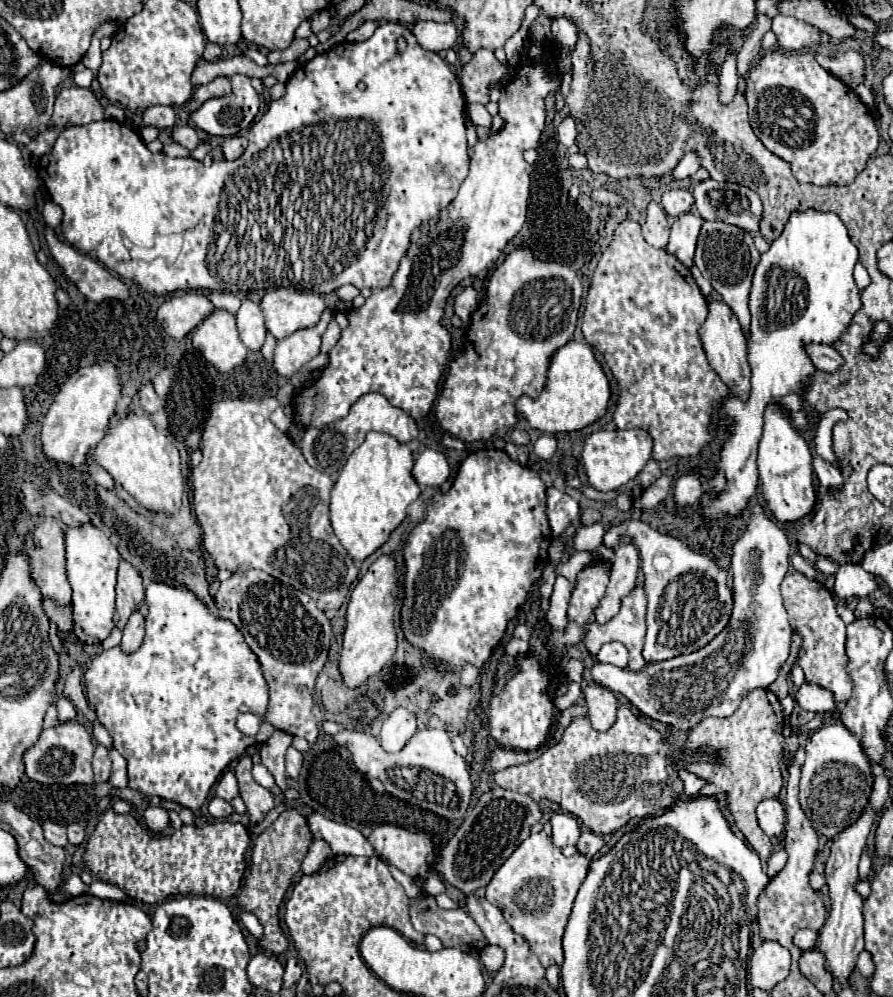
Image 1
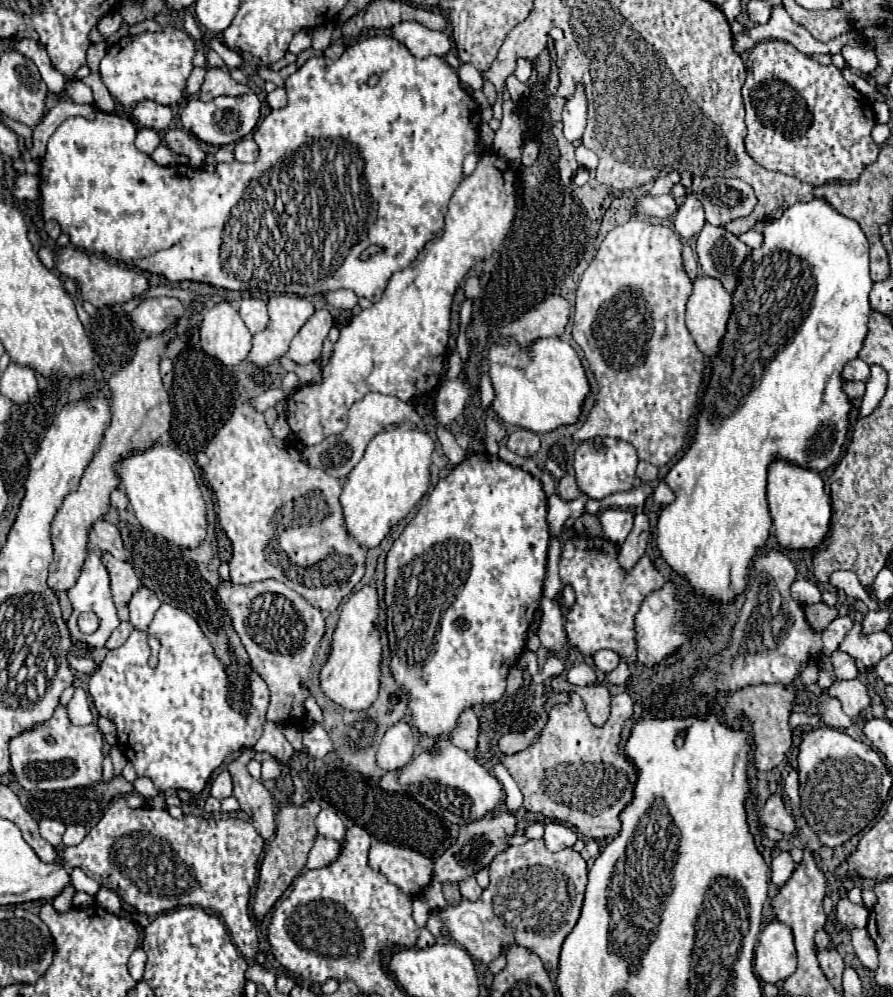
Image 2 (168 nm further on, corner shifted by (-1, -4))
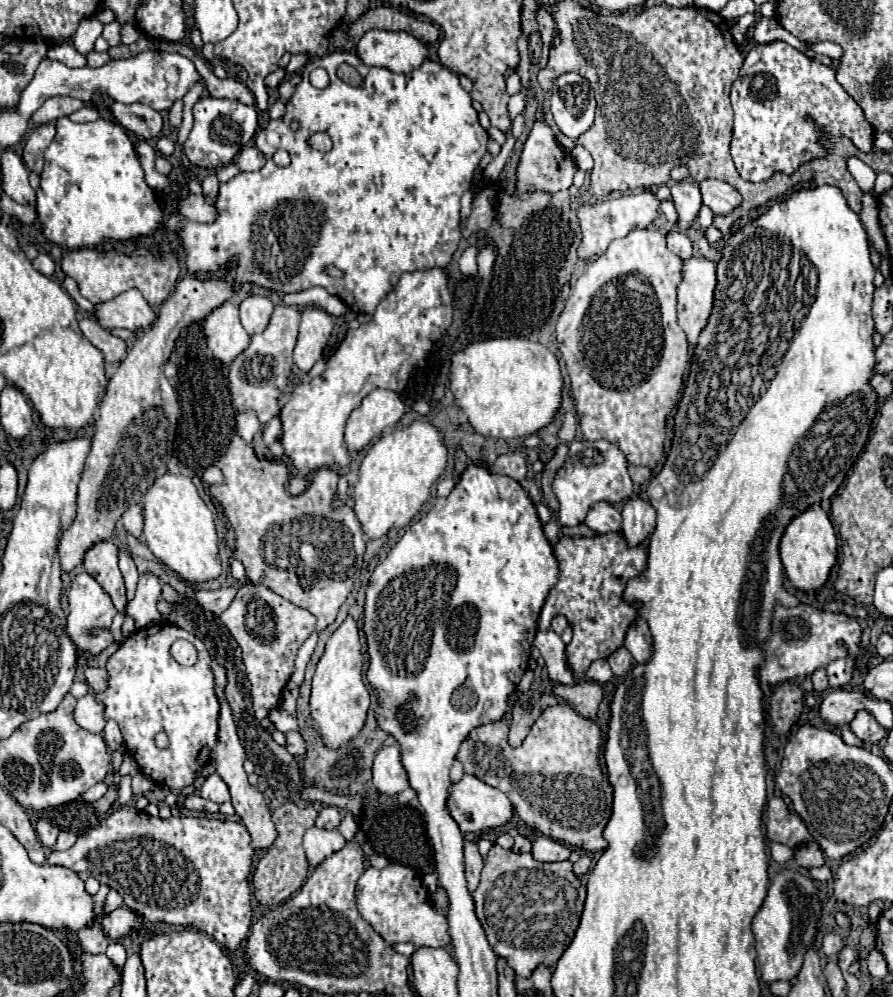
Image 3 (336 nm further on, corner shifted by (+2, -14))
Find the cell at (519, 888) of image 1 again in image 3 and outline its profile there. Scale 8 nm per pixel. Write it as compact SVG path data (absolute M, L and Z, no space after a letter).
M492 846L484 860L482 880L472 894L492 950L502 956L520 978L530 978L538 964L554 966L570 946L584 910L586 890L572 872L572 862L544 864L530 854Z

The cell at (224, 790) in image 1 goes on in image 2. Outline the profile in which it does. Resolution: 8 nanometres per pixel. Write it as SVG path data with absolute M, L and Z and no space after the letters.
M221 770L213 784L211 784L211 796L215 796L217 800L223 800L227 796L233 794L233 782L231 782L231 774L227 770Z

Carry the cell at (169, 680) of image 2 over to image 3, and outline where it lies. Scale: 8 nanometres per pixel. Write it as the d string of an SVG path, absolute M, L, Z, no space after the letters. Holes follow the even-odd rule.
M170 624L142 628L120 644L120 648L110 656L106 670L110 674L110 686L106 692L96 694L96 698L106 708L106 720L112 718L118 722L126 748L136 758L140 770L154 782L168 788L184 788L194 784L218 734L218 698L214 696L214 674L210 672L210 656L202 640ZM178 638L190 640L198 650L198 660L194 666L180 666L170 656L170 646ZM158 732L166 732L170 738L170 746L166 750L158 750L154 744L154 736Z

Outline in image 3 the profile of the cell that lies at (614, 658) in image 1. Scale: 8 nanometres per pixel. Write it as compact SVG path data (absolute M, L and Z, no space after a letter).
M596 660L596 662L590 664L586 676L588 676L590 680L594 680L594 682L604 684L604 682L608 682L608 680L612 678L612 670L610 670L610 666L608 666L606 660Z

